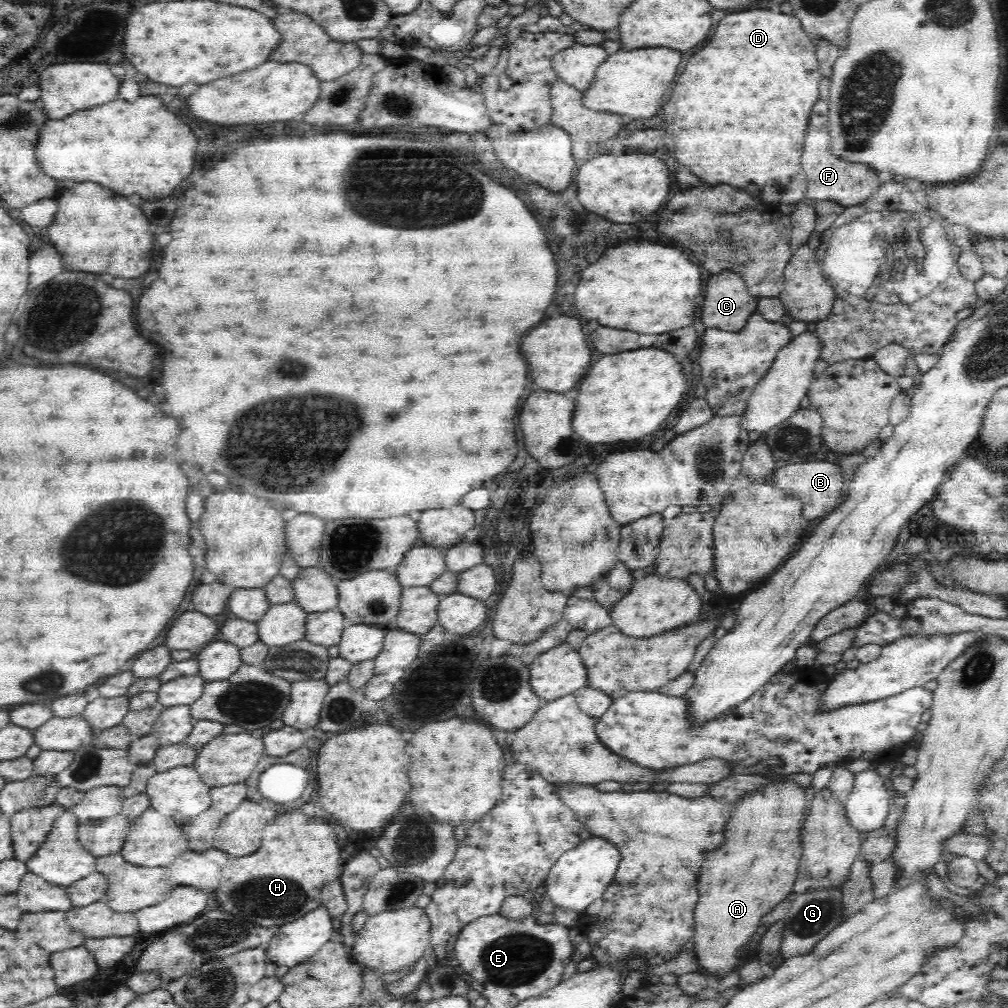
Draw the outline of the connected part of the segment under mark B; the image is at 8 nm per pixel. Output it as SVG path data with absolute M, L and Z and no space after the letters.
M798 462L790 463L775 470L773 479L782 490L796 494L804 502L804 516L806 518L820 518L828 515L842 502L842 486L844 478L836 464L832 462Z

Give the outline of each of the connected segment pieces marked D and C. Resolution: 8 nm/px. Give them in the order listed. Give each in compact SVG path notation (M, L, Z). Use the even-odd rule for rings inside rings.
M758 6L750 7L750 10L744 12L732 12L726 14L718 26L714 28L712 40L700 48L684 66L680 72L676 86L670 92L668 102L664 104L664 122L666 122L666 132L664 132L664 142L674 158L678 158L680 164L688 166L692 174L696 174L702 182L707 185L711 184L731 184L734 187L745 189L751 192L757 199L774 202L774 205L795 204L805 196L808 186L808 179L802 166L800 166L800 154L802 154L802 144L804 144L804 128L808 126L808 112L812 104L816 102L818 96L818 84L820 84L820 72L818 72L818 59L814 56L816 48L815 40L812 42L808 38L808 33L800 26L794 16L790 14L778 14L770 12L770 9L760 9Z
M726 268L720 274L714 274L706 280L704 286L704 306L702 306L702 324L722 329L740 329L748 316L756 310L757 296L751 295L743 276Z

